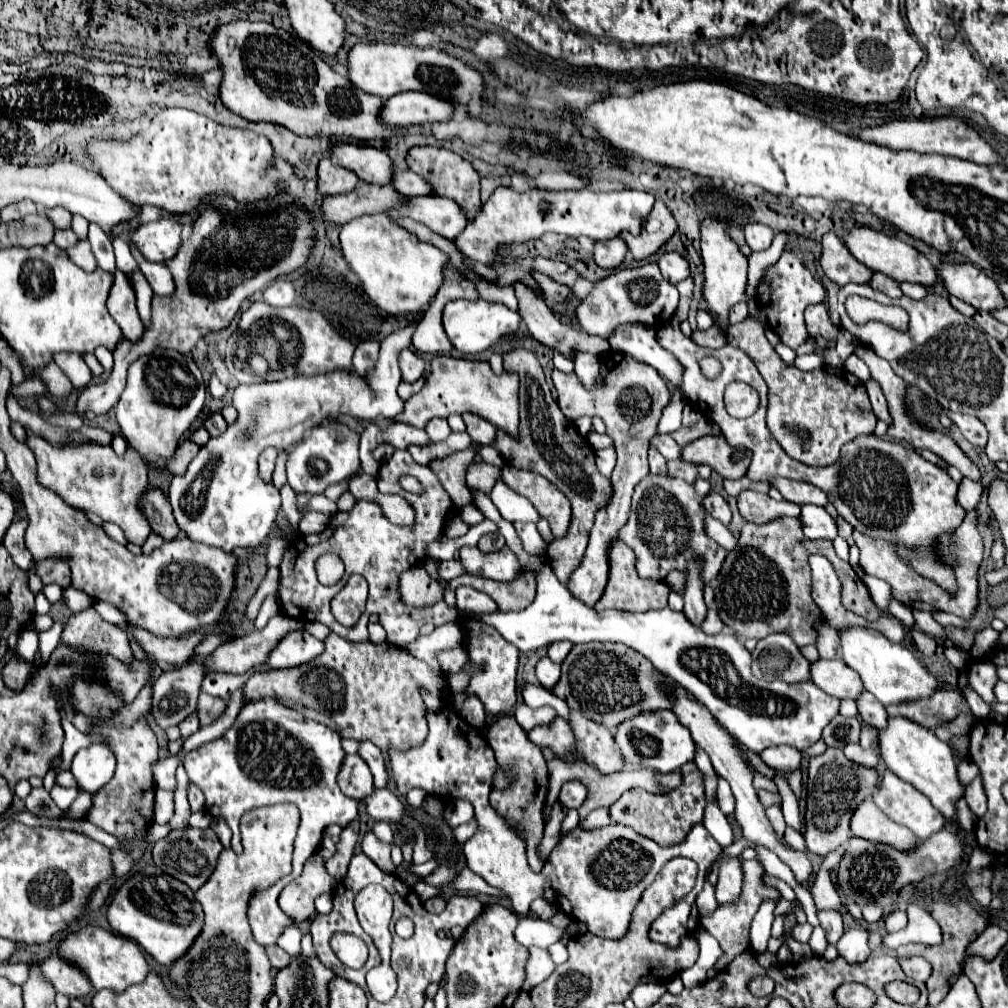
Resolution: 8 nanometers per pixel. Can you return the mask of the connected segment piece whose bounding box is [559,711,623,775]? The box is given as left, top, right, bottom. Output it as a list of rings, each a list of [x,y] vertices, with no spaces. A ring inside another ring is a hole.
[[[571,711],[569,725],[575,735],[575,747],[561,755],[563,761],[585,761],[591,763],[601,775],[611,775],[621,765],[621,755],[613,745],[613,735],[603,725],[597,725],[591,719],[585,719],[579,711]]]

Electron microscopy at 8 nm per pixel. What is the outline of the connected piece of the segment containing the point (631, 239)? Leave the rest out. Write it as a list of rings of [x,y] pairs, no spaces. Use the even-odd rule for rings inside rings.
[[[655,201],[653,211],[649,213],[647,221],[641,225],[639,235],[631,235],[629,231],[623,231],[621,237],[625,239],[633,259],[641,261],[653,255],[677,229],[677,223],[663,201]]]

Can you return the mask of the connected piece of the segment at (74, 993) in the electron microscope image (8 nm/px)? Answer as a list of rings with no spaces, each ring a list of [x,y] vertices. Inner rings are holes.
[[[47,957],[45,961],[41,961],[41,977],[45,981],[49,981],[57,993],[67,995],[69,999],[73,997],[85,997],[89,995],[93,989],[89,985],[89,981],[85,981],[85,977],[81,977],[79,969],[73,969],[73,965],[61,961],[59,957]]]

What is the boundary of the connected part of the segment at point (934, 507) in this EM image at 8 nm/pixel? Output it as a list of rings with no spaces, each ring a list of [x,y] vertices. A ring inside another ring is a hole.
[[[677,319],[657,329],[657,341],[685,367],[685,373],[679,383],[679,391],[685,395],[685,399],[695,407],[699,407],[703,415],[707,415],[713,423],[721,427],[721,433],[725,435],[729,445],[733,447],[743,445],[753,451],[753,459],[747,469],[747,479],[769,483],[775,477],[785,477],[785,479],[811,483],[823,489],[829,495],[829,501],[837,507],[839,515],[843,515],[853,525],[853,529],[869,537],[881,537],[899,543],[899,555],[907,557],[915,565],[917,573],[937,581],[949,593],[955,593],[957,587],[951,569],[941,565],[939,559],[927,557],[925,553],[927,549],[933,549],[935,539],[939,535],[951,533],[965,519],[965,509],[957,501],[957,483],[949,477],[945,469],[925,461],[915,449],[907,449],[903,443],[891,443],[875,435],[857,437],[851,443],[843,445],[839,461],[835,461],[829,467],[803,465],[791,459],[769,433],[765,425],[767,385],[761,373],[757,371],[757,365],[745,351],[729,343],[723,345],[721,349],[701,347],[691,337],[685,337],[681,333]],[[705,355],[717,357],[723,365],[723,371],[715,381],[709,381],[701,375],[699,361]],[[733,381],[745,381],[755,391],[759,391],[759,399],[761,399],[759,411],[749,419],[735,419],[725,409],[724,392],[727,385]]]

